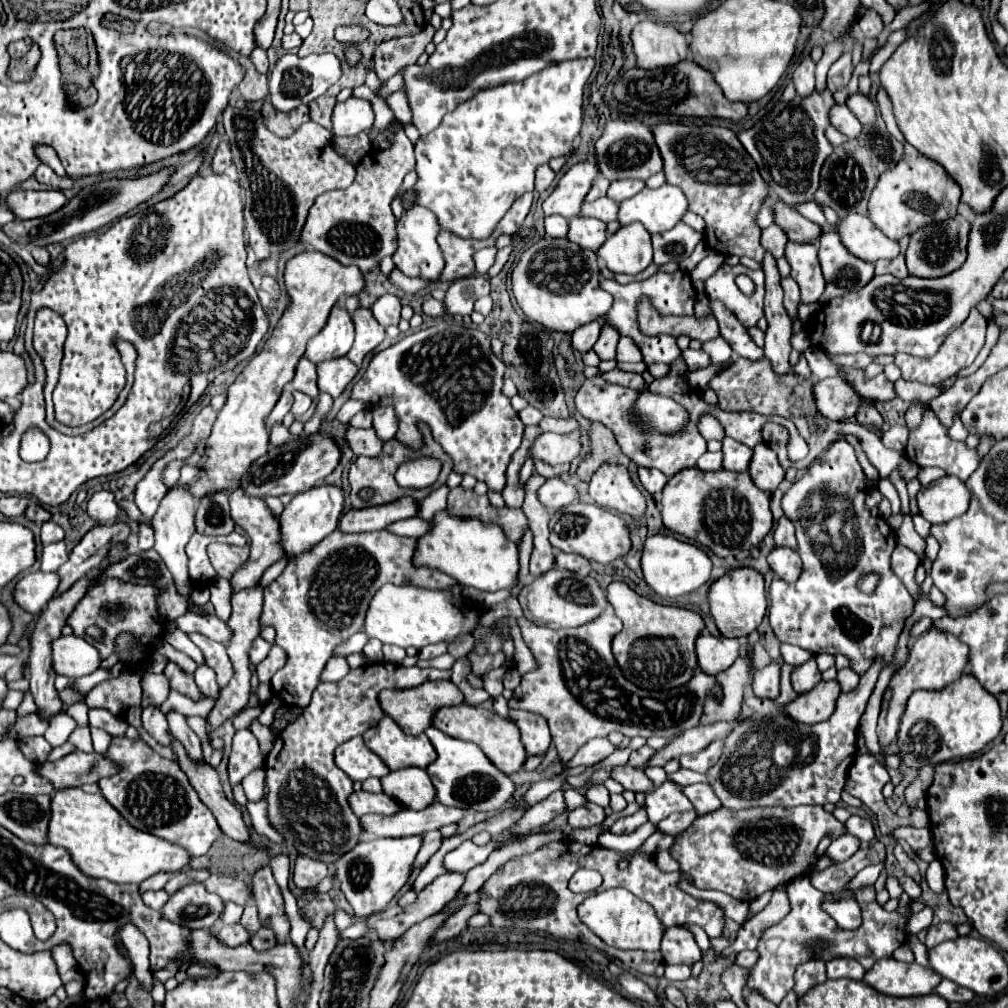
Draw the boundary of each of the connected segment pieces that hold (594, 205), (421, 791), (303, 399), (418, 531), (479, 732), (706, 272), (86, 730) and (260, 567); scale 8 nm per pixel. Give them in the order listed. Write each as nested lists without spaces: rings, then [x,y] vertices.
[[[606,196],[600,198],[600,200],[594,200],[594,202],[584,202],[582,210],[580,210],[580,216],[598,218],[598,220],[602,220],[606,224],[616,220],[616,214],[618,214],[618,204],[608,200]]]
[[[402,768],[382,778],[384,794],[410,810],[424,810],[436,802],[436,790],[422,768]]]
[[[294,390],[294,406],[292,406],[294,416],[302,416],[310,408],[310,404],[312,404],[312,398],[310,396],[306,396],[304,392],[296,392]]]
[[[412,516],[412,518],[408,518],[408,520],[400,520],[400,522],[390,524],[386,530],[394,532],[394,534],[400,534],[400,536],[422,538],[422,536],[426,536],[426,534],[432,530],[432,526],[430,526],[430,522],[424,522],[422,518]]]
[[[460,704],[460,706],[450,706],[450,708],[440,708],[434,714],[434,726],[452,738],[470,740],[470,742],[478,744],[482,748],[482,752],[488,756],[488,760],[492,764],[496,764],[496,768],[500,768],[504,774],[518,772],[526,760],[526,750],[520,742],[520,732],[518,732],[516,724],[482,706]]]
[[[710,252],[692,272],[690,272],[690,276],[692,276],[692,280],[696,282],[696,280],[706,280],[708,276],[712,276],[720,266],[722,266],[722,262],[724,262],[724,256],[720,254],[720,252]]]
[[[78,726],[70,738],[68,738],[78,750],[82,752],[92,752],[92,740],[90,740],[90,726]]]
[[[232,490],[230,492],[230,516],[234,520],[236,526],[240,526],[242,530],[246,530],[246,534],[250,536],[250,556],[246,560],[246,564],[242,564],[230,578],[230,586],[232,586],[232,594],[236,594],[238,590],[244,588],[252,588],[260,584],[262,574],[266,572],[266,568],[270,568],[276,560],[282,558],[282,548],[280,548],[280,530],[278,530],[278,518],[272,516],[272,512],[268,510],[268,506],[264,504],[264,500],[260,498],[250,498],[244,492]]]

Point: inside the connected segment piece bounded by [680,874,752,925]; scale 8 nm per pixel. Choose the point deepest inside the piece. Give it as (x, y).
(738, 910)

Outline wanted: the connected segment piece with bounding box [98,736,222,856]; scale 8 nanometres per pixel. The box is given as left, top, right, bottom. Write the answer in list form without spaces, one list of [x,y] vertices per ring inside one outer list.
[[[128,736],[112,738],[106,756],[120,764],[120,772],[100,778],[104,798],[122,814],[134,828],[164,838],[182,846],[190,856],[202,856],[212,842],[220,838],[220,826],[212,812],[200,802],[196,790],[188,784],[186,774],[174,760],[158,756],[144,740],[130,740]]]

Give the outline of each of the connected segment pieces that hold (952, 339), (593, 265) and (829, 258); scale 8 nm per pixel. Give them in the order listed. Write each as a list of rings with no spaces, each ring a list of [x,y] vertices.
[[[974,308],[970,312],[970,316],[964,320],[962,326],[958,326],[950,336],[946,336],[944,344],[940,346],[940,350],[930,356],[930,358],[914,358],[914,356],[904,356],[904,354],[896,354],[894,364],[900,368],[902,378],[910,380],[910,382],[922,382],[922,384],[934,384],[938,386],[940,382],[944,382],[946,378],[958,374],[962,368],[968,368],[974,358],[978,356],[980,348],[984,346],[984,336],[986,336],[986,320],[984,316]]]
[[[542,238],[520,256],[512,270],[512,292],[530,322],[570,334],[610,310],[612,296],[600,288],[598,278],[600,268],[594,252],[582,250],[566,238]]]
[[[836,230],[822,232],[818,240],[818,260],[826,280],[826,290],[820,304],[828,304],[836,296],[860,290],[874,276],[874,266],[852,256]]]

